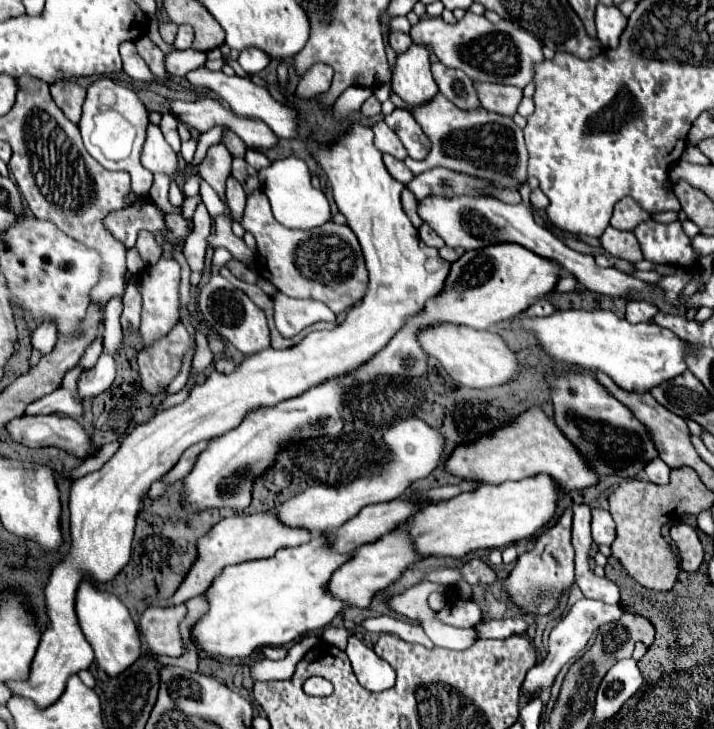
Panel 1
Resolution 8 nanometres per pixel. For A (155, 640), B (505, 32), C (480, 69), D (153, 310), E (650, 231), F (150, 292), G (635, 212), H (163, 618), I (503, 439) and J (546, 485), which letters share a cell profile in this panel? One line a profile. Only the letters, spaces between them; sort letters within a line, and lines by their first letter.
A H
B C
D F
E
G
I
J

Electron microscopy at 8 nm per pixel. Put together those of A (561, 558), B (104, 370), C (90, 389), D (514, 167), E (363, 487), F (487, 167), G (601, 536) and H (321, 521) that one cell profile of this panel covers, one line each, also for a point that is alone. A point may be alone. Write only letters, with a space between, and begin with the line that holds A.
A
B C
D F
E H
G

